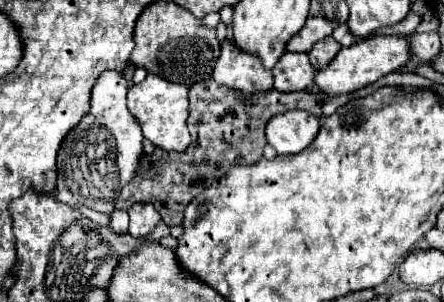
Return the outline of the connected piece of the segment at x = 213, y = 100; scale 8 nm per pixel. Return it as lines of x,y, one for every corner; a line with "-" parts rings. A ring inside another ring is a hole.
212,78
206,82
198,82
190,88
190,108
192,118
188,120
188,130
192,134
192,144
186,152
164,152
160,148
154,154
142,158
142,166
134,180
126,184
116,200
116,208
128,210
132,202
152,202
160,212
162,220
168,226
182,224
182,212
202,190
206,190
214,180
226,174
234,164
254,164
262,158
262,148
266,146
264,128
268,120
276,114
282,114
282,102
286,102
286,110
300,108
306,110
318,120
322,120
322,104
326,92
320,92
316,86
300,92
282,94
272,90
270,94
252,96
252,100
242,100
238,92
218,86

